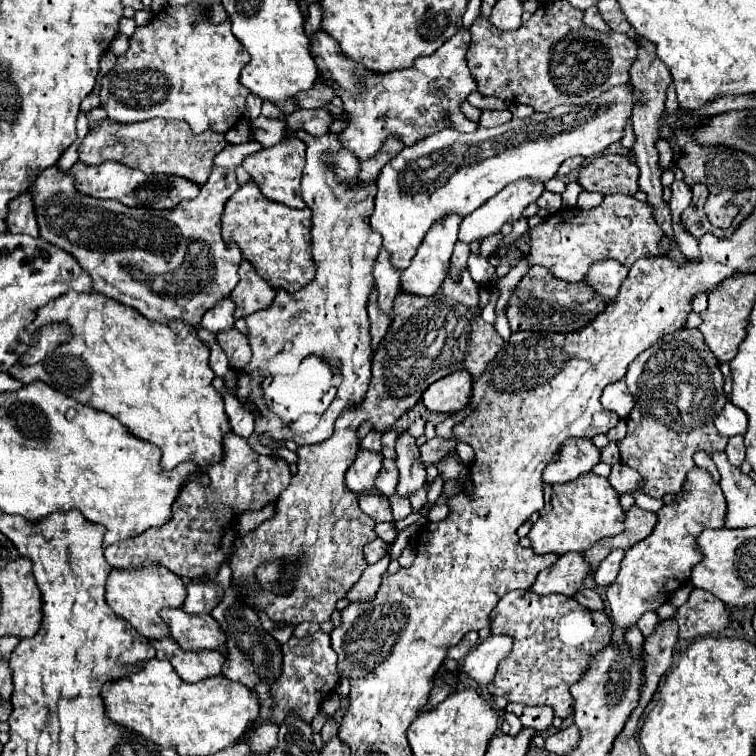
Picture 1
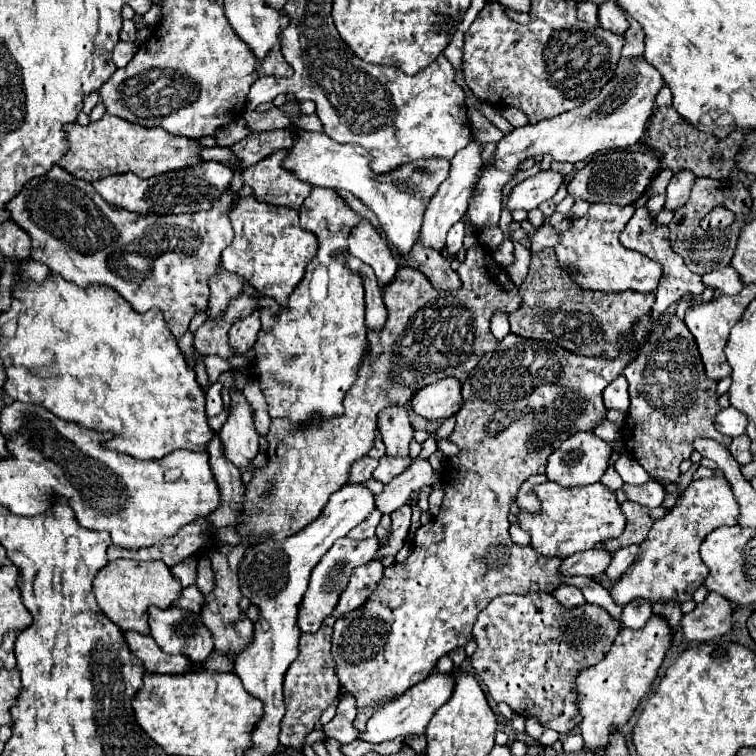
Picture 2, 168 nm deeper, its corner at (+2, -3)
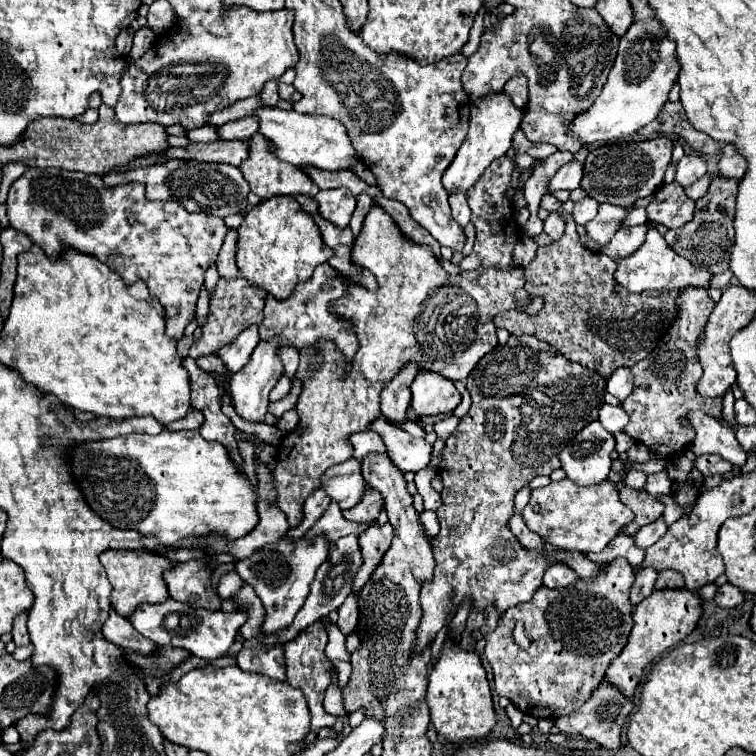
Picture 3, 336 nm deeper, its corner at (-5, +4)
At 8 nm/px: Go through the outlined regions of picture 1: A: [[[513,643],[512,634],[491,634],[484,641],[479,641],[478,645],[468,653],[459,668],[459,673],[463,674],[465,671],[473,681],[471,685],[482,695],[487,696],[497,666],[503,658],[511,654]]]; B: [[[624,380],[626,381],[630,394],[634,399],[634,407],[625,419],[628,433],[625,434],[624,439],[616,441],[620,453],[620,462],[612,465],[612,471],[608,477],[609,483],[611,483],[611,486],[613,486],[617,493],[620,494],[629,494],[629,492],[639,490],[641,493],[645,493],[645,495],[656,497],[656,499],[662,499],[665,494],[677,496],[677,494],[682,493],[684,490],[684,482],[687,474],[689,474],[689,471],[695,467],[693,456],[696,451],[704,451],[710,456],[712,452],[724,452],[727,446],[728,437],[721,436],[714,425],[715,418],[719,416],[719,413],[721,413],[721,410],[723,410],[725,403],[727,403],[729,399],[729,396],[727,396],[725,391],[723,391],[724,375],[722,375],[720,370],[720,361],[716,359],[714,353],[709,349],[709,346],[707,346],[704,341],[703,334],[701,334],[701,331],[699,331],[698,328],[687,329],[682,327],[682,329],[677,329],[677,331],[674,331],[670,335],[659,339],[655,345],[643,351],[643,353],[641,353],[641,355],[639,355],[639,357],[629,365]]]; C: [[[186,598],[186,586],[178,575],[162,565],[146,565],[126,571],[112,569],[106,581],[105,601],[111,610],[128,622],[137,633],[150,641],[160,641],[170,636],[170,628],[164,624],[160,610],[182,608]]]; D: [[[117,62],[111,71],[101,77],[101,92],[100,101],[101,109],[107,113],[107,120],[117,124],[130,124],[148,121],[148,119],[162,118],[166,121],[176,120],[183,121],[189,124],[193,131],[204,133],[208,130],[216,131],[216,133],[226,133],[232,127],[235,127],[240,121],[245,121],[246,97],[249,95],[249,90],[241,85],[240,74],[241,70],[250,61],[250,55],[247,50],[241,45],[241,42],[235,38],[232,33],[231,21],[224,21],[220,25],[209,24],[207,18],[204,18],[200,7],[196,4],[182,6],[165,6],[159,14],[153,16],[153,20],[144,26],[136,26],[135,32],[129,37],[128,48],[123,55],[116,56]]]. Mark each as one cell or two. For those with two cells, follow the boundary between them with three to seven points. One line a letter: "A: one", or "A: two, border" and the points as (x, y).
A: one
B: two, border (620, 461), (623, 465), (632, 468), (641, 477), (638, 484), (639, 489)
C: one
D: one

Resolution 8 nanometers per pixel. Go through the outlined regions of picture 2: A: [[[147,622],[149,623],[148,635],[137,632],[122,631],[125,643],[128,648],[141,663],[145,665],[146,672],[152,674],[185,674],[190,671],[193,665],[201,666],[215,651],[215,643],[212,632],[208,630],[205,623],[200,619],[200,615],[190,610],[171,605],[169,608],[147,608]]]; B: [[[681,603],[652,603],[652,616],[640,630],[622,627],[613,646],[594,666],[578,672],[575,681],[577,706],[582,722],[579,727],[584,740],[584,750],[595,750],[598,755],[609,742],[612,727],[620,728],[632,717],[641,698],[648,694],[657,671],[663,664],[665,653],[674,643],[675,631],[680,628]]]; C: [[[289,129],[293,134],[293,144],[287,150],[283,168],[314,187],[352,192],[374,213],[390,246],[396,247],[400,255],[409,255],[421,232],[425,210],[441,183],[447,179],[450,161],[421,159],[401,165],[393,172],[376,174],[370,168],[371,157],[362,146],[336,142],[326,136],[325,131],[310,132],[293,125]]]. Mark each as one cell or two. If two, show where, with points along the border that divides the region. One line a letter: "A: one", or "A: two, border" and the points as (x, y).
A: two, border (148, 634), (163, 651), (181, 654), (192, 665)
B: two, border (652, 615), (657, 614), (664, 618), (674, 632)
C: one

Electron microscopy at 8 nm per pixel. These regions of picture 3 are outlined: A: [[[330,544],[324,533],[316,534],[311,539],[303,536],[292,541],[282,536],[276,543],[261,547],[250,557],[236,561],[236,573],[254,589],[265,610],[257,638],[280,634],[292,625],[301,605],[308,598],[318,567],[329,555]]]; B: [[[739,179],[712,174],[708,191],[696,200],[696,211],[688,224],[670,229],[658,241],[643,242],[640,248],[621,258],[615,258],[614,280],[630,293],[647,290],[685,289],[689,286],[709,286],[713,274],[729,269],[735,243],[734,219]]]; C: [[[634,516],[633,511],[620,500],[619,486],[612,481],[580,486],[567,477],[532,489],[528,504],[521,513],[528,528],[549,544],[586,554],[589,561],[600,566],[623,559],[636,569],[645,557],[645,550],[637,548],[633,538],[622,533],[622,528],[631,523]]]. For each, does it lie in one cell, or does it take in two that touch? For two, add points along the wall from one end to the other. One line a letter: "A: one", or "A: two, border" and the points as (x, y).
A: one
B: two, border (664, 237), (664, 240), (680, 255), (687, 258), (693, 264), (702, 266), (712, 274)
C: two, border (621, 532), (614, 536), (600, 550), (589, 551), (586, 554)

